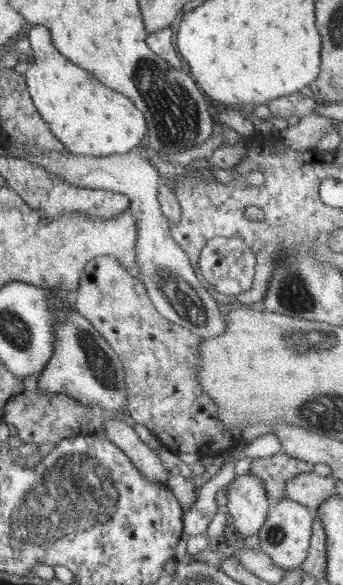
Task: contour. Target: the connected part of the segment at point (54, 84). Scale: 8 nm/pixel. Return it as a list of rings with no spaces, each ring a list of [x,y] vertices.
[[[30,26],[26,31],[33,49],[33,64],[25,74],[28,92],[31,94],[40,116],[46,121],[53,135],[63,143],[67,152],[79,156],[104,157],[127,154],[143,144],[148,128],[144,115],[130,97],[101,84],[91,72],[80,68],[55,47],[49,29],[45,26]]]

